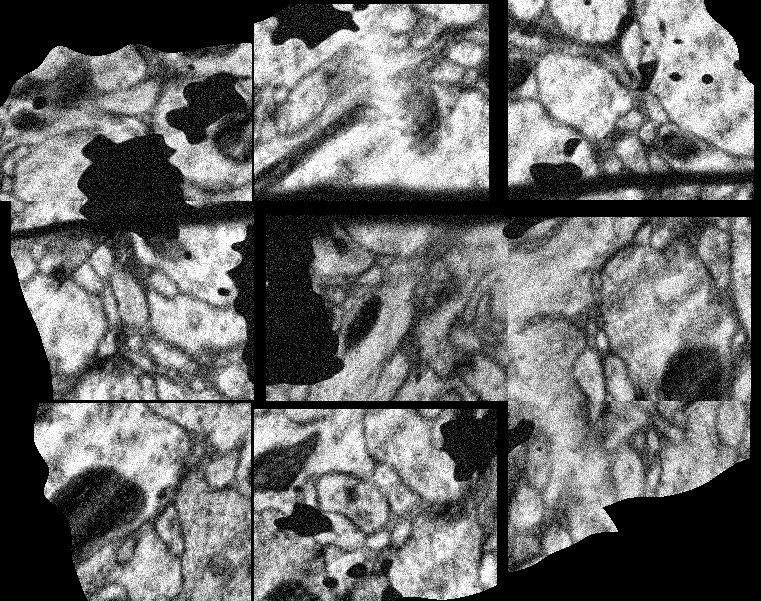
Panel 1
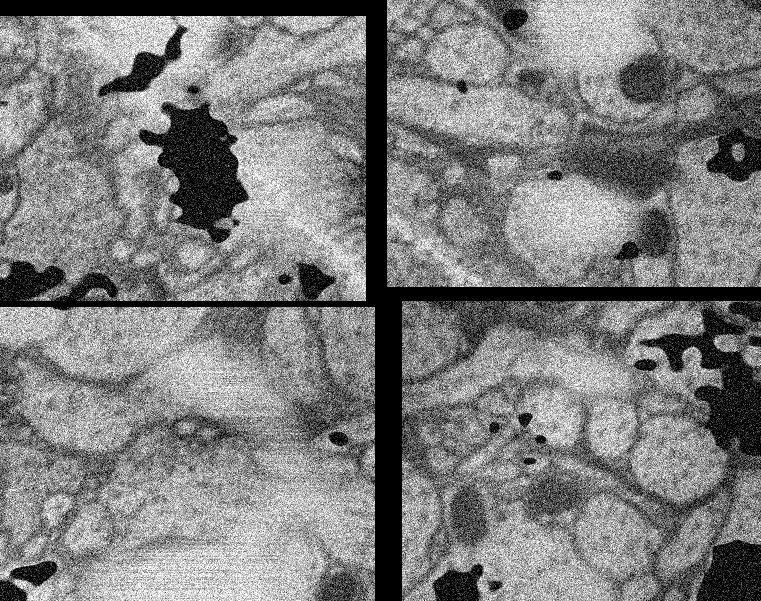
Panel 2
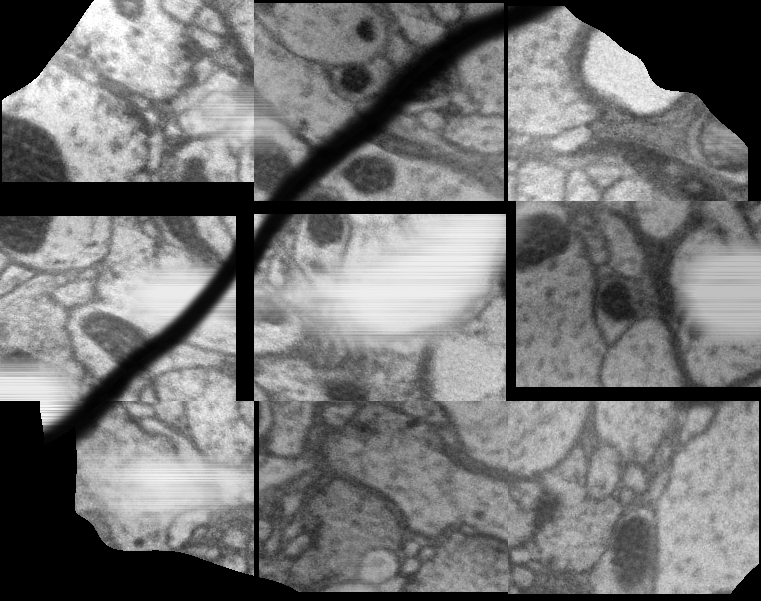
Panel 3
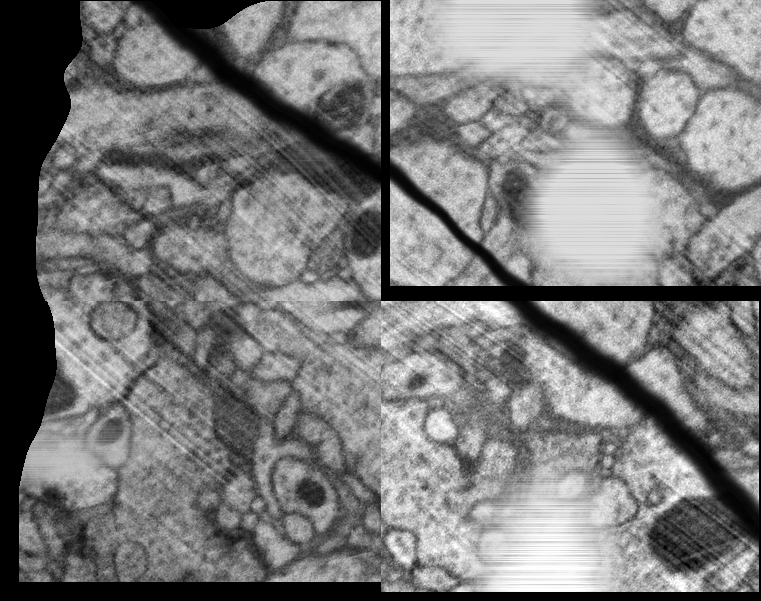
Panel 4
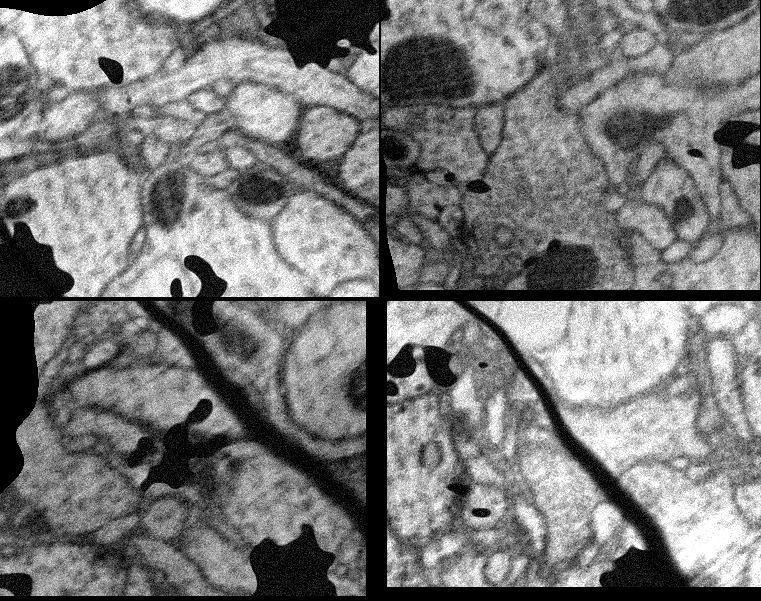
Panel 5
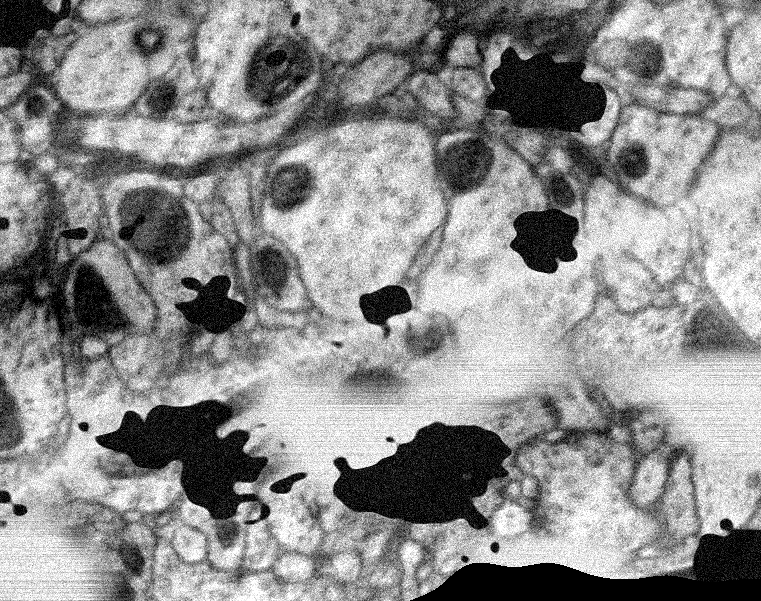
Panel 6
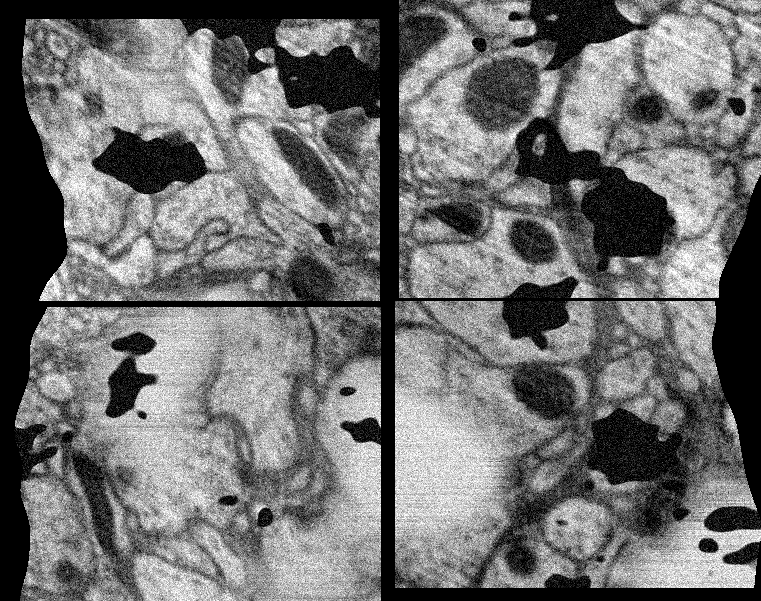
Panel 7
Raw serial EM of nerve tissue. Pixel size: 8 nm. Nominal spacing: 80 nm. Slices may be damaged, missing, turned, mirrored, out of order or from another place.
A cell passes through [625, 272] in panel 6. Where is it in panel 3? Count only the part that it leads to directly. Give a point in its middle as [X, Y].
[603, 476]

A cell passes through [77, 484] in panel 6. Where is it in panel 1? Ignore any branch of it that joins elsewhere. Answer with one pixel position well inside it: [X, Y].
[274, 456]

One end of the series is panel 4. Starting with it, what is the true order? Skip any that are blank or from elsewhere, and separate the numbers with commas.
4, 2, 5, 1, 3, 7, 6

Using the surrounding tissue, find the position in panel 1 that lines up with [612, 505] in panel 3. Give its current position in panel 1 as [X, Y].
[648, 150]

